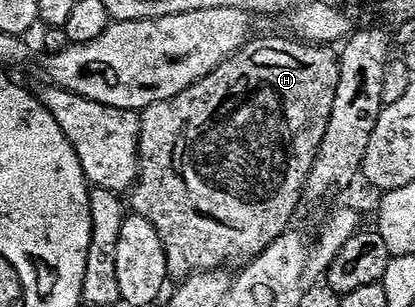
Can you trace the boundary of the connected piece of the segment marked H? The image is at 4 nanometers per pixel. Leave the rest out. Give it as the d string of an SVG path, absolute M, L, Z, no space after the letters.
M251 37L236 52L224 59L208 76L196 80L176 96L148 104L140 112L138 119L138 176L129 191L128 206L133 213L144 216L156 228L160 244L166 257L166 273L171 279L181 280L196 274L199 270L217 270L225 267L225 262L245 264L255 258L276 236L280 236L291 225L290 217L304 194L306 177L312 166L312 160L318 151L324 128L328 124L328 112L332 112L332 96L336 92L338 79L338 55L329 45L311 44L293 37L258 38Z

